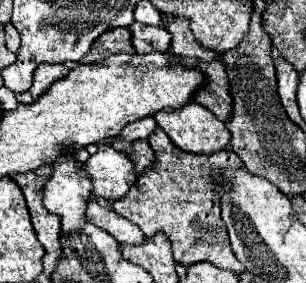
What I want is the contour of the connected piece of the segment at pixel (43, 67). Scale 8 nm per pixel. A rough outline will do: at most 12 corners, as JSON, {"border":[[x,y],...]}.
{"border":[[40,64],[30,90],[16,94],[22,104],[34,102],[54,80],[70,70],[64,64]]}

